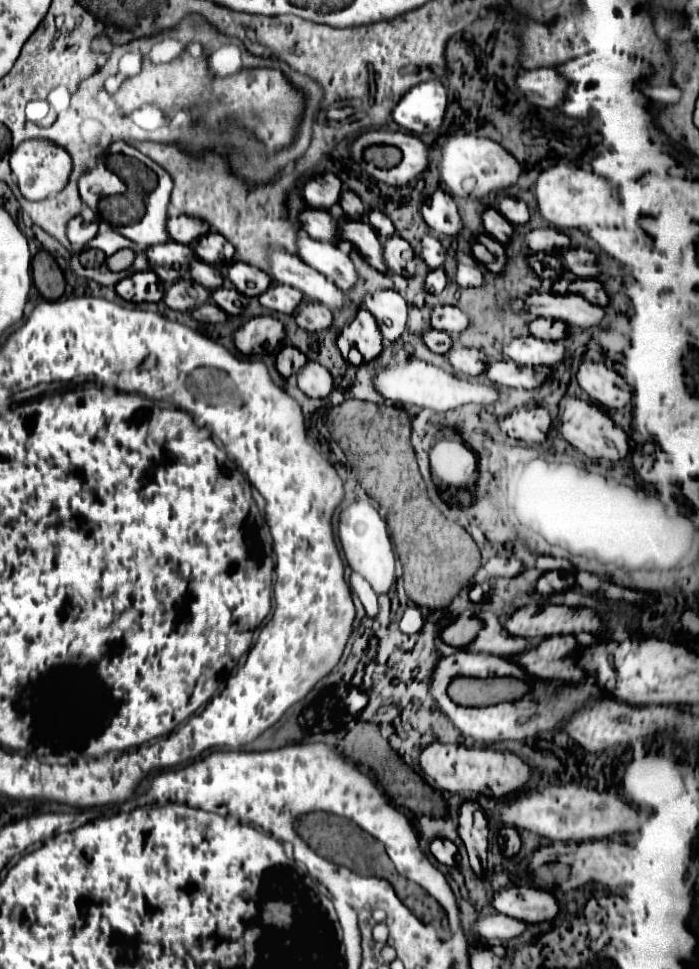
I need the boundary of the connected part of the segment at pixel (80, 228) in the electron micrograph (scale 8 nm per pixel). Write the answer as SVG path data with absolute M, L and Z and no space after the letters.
M80 215L68 221L68 239L80 247L84 247L98 231L96 221L84 221Z

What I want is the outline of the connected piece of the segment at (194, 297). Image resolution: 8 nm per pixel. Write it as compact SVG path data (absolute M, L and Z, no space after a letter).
M178 279L164 291L164 303L176 311L190 311L210 299L210 291L190 279Z

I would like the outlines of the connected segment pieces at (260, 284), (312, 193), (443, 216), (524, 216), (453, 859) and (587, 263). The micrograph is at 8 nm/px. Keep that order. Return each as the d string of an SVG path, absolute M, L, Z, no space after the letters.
M232 261L228 265L228 279L236 287L236 291L246 297L264 293L264 289L268 289L268 285L272 283L272 277L268 277L264 271L238 261Z
M332 173L316 175L314 179L306 181L300 187L300 195L306 199L310 207L316 207L316 209L320 207L330 209L340 199L340 193L342 193L342 181Z
M442 189L434 191L430 199L422 207L424 221L438 233L456 235L462 229L462 221L456 211L456 203L450 195L446 195Z
M508 195L498 197L496 199L496 205L498 205L498 211L510 223L514 223L514 225L524 225L528 221L528 217L530 217L526 203L522 199L518 199L518 197L508 197Z
M438 837L438 839L434 839L430 843L430 851L444 865L456 865L460 861L456 845L452 841L448 841L448 839L442 839L442 837Z
M568 249L560 255L562 265L576 277L588 279L600 275L600 265L596 263L596 255L586 249Z

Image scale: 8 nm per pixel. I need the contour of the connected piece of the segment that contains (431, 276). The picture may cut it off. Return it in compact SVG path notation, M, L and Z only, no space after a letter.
M434 269L426 275L426 289L434 291L434 293L440 293L446 285L446 275L442 269Z

